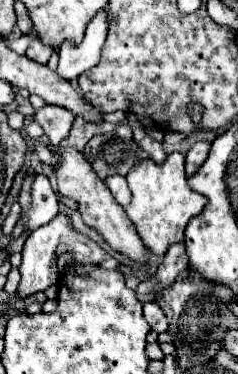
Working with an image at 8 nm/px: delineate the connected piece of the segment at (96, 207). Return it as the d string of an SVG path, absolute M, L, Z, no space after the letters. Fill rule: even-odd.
M49 145L51 151L61 159L59 165L55 167L55 177L57 177L57 191L63 197L71 197L77 201L79 211L83 215L83 221L89 227L95 227L105 241L111 245L111 249L121 251L125 255L129 255L131 259L143 261L145 259L145 245L141 243L141 239L137 237L137 231L133 229L133 223L129 221L129 217L125 215L123 207L117 205L115 197L111 195L111 191L107 189L105 181L101 181L97 177L97 173L93 173L89 161L85 161L85 155L75 149L75 147L63 147L63 145Z

